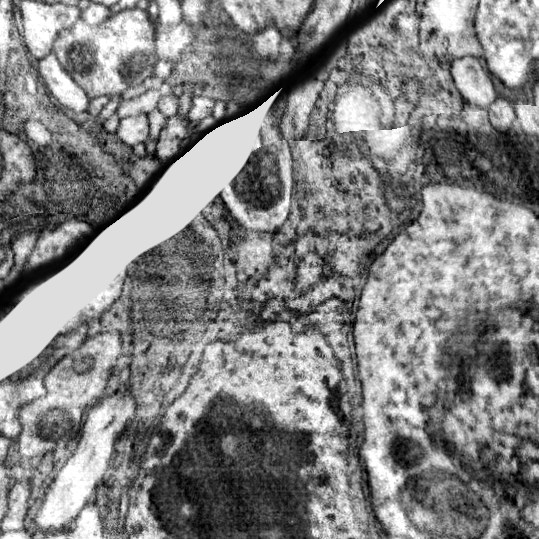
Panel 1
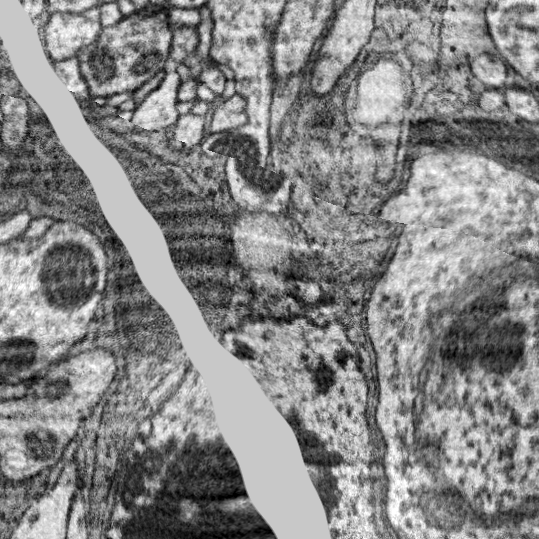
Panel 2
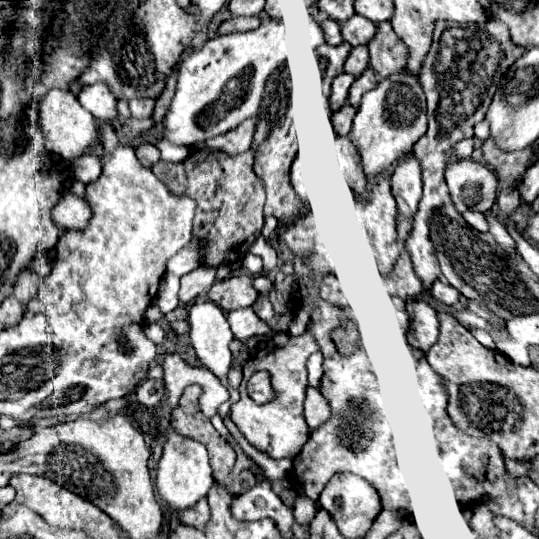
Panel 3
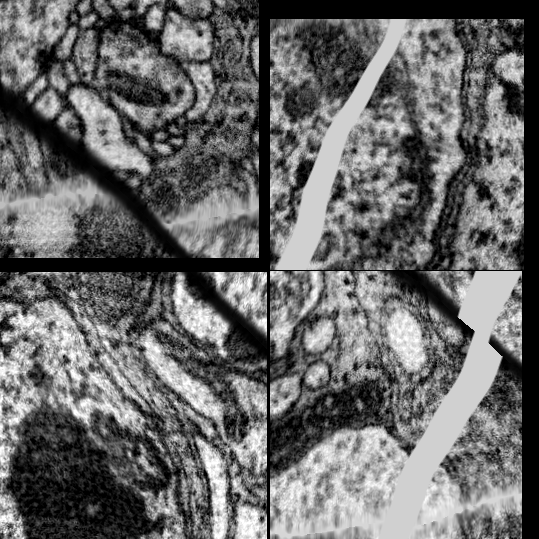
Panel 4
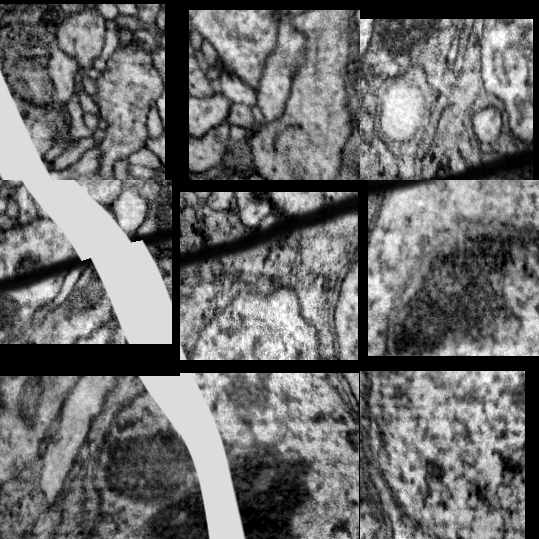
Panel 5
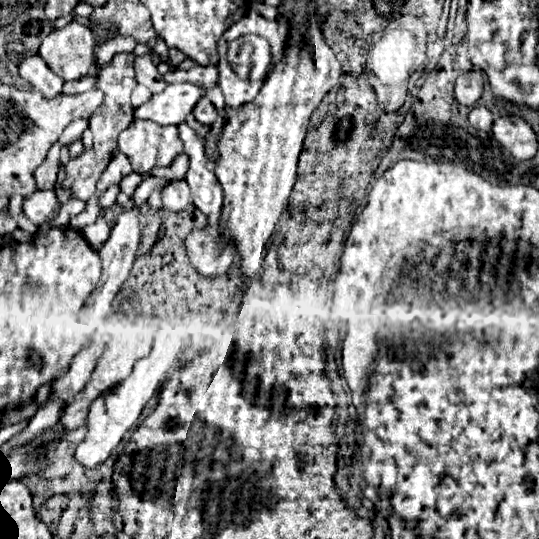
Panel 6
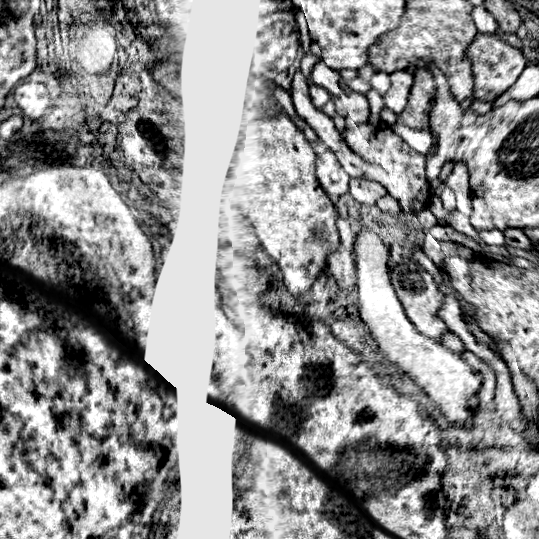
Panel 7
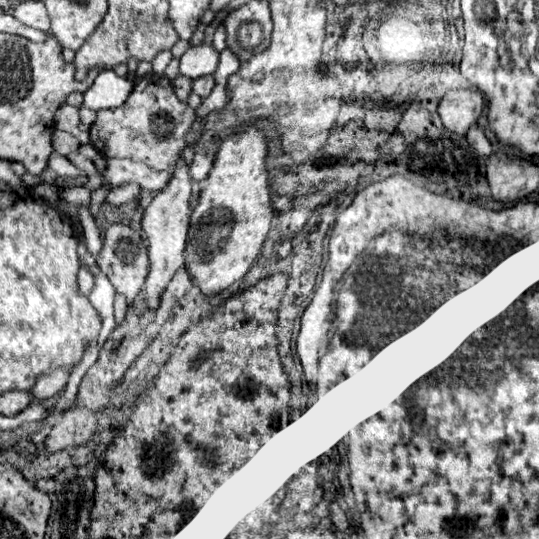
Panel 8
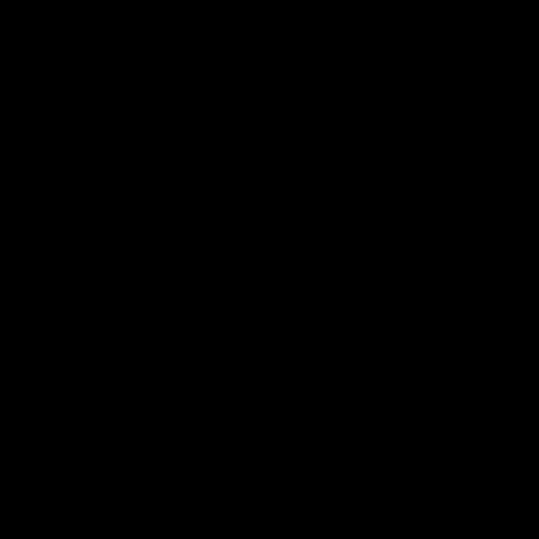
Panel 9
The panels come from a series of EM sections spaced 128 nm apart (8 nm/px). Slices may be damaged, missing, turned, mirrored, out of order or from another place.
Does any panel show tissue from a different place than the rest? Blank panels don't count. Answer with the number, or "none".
3

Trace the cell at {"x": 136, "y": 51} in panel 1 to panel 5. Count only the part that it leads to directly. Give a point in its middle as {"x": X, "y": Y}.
{"x": 132, "y": 81}

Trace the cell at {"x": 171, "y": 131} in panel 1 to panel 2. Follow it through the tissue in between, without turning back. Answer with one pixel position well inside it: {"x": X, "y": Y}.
{"x": 189, "y": 133}

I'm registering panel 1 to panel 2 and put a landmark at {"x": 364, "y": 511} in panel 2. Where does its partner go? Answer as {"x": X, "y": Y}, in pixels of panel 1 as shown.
{"x": 338, "y": 504}

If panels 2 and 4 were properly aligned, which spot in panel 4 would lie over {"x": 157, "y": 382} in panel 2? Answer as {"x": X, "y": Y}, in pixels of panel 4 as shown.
{"x": 113, "y": 360}

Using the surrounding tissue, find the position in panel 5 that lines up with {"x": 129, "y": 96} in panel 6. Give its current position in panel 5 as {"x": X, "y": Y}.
{"x": 145, "y": 93}

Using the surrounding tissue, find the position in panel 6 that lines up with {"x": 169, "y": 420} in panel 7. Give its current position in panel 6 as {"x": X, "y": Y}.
{"x": 370, "y": 457}

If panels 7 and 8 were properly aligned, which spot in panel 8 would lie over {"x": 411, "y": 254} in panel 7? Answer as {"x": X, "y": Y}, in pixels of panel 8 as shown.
{"x": 115, "y": 230}

